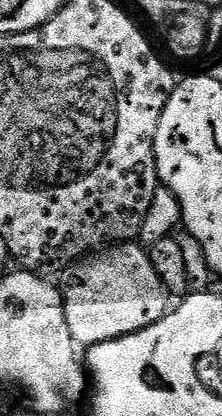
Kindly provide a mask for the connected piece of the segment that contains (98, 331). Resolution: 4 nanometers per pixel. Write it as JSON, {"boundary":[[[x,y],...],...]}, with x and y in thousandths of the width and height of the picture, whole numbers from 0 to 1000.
{"boundary":[[[527,584],[505,594],[459,596],[414,613],[306,639],[311,668],[284,683],[293,719],[293,764],[302,796],[320,796],[333,822],[351,832],[396,834],[514,820],[725,769],[752,750],[743,721],[752,707],[725,688],[725,673],[698,661],[698,642],[680,642],[667,606],[617,584]]]}

